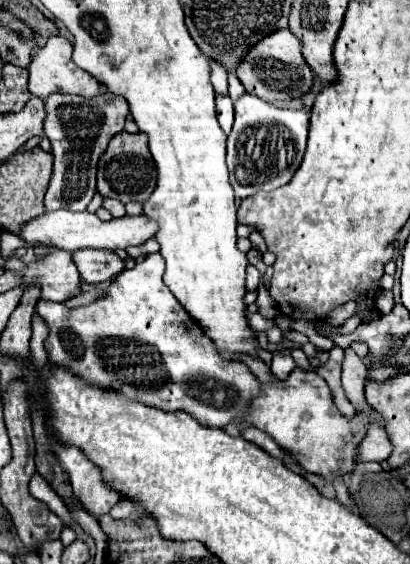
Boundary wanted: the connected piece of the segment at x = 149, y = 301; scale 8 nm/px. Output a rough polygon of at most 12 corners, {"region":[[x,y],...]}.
{"region":[[160,253],[92,305],[40,301],[48,361],[206,427],[262,387],[162,281]]}

